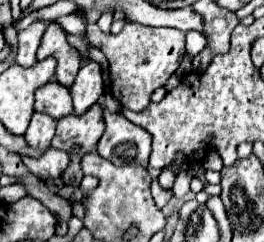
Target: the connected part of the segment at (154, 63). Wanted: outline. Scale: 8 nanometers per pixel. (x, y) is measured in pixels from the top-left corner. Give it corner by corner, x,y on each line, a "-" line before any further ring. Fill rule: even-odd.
126,21
124,29
118,35
102,33
96,23
86,25
84,35
68,35
68,43
80,53
83,61
88,59
87,47
98,47
110,63
110,92
114,99
140,113
148,107
152,91
164,87
164,83
176,73
184,57
184,39
186,33
180,29
152,29
136,21

